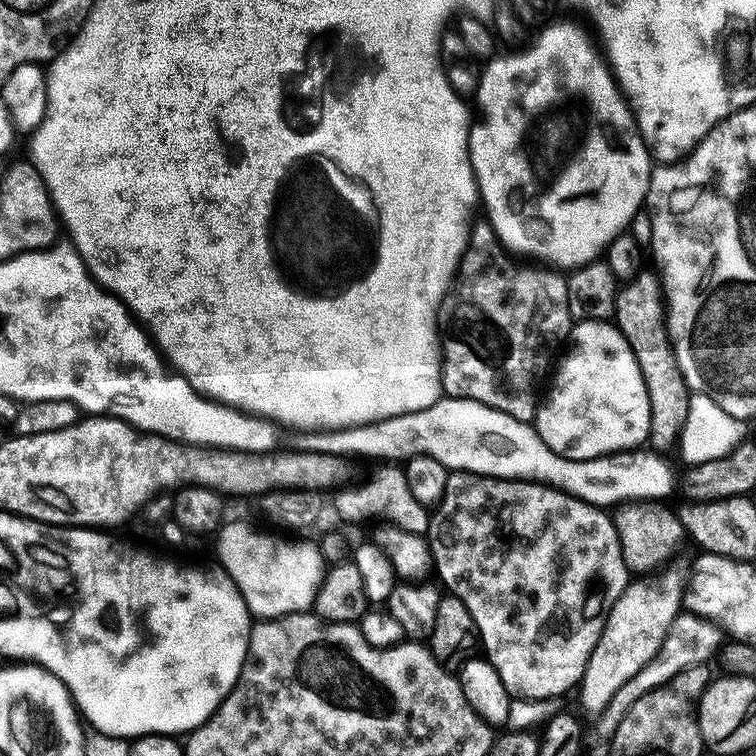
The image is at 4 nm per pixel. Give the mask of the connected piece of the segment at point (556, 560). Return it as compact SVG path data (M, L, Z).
M452 472L446 482L446 494L442 494L439 504L435 505L431 513L426 539L432 552L432 568L440 575L439 583L451 595L457 596L466 610L470 610L482 652L484 648L483 655L494 666L494 670L498 670L498 678L502 678L502 686L506 686L509 696L518 700L556 700L563 692L571 688L573 691L579 685L590 662L590 654L594 654L594 646L598 646L598 638L602 638L610 610L630 583L630 573L622 558L622 546L618 542L616 521L605 509L587 504L548 484L540 484L537 480L507 480L501 476Z

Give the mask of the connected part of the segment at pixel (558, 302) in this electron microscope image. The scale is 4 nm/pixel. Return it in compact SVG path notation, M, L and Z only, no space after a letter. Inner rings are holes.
M481 222L481 224L473 223L471 225L468 234L468 244L465 246L464 253L460 258L460 265L456 268L456 275L452 277L452 287L450 289L450 300L452 296L452 305L450 305L449 308L447 308L447 306L441 306L436 309L436 327L438 329L438 343L440 346L441 358L440 386L445 397L453 396L454 398L462 398L463 400L482 402L486 406L490 406L502 414L508 414L510 418L532 422L535 421L538 401L542 396L542 388L540 392L540 383L542 383L544 379L544 383L549 379L550 369L553 367L554 361L561 351L560 343L562 343L563 340L565 343L565 341L569 339L574 323L574 317L572 311L568 309L568 281L563 271L557 270L552 266L544 266L548 268L535 268L532 264L519 264L518 261L512 260L512 256L513 253L505 248L496 237L496 232L492 229L491 224ZM480 312L493 325L472 324L472 320L479 318Z

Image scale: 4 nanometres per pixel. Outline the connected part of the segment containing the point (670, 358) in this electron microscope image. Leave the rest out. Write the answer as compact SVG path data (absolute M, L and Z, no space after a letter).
M641 270L627 281L616 293L616 314L614 323L620 333L626 338L638 366L642 370L642 378L646 382L646 390L650 398L650 430L648 440L651 447L656 450L668 450L679 441L682 430L686 426L688 413L688 398L690 389L688 383L682 378L682 370L676 361L676 351L672 349L672 337L668 335L668 317L666 315L666 301L664 286L659 275L656 276L647 270Z

